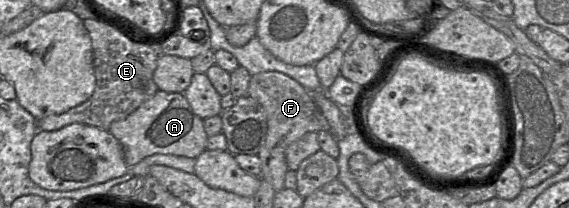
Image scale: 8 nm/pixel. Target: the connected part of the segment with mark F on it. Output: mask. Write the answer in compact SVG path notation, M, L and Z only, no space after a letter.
M277 71L252 75L247 96L256 100L266 114L267 133L258 157L261 161L261 178L277 192L285 188L285 175L289 170L286 163L286 149L306 133L318 133L327 129L326 120L314 102L312 93L291 77Z

